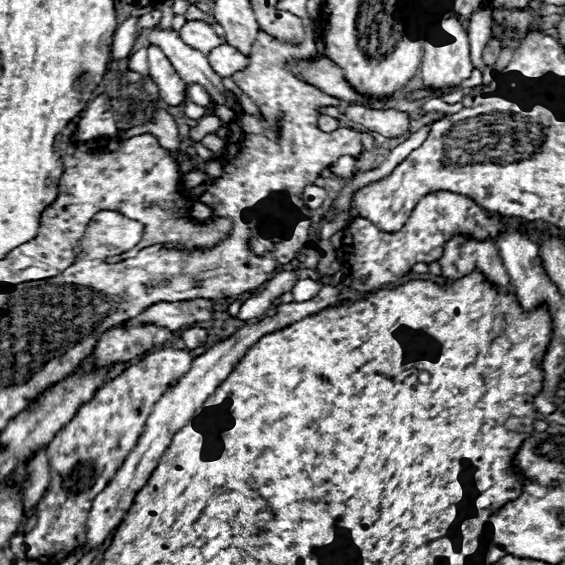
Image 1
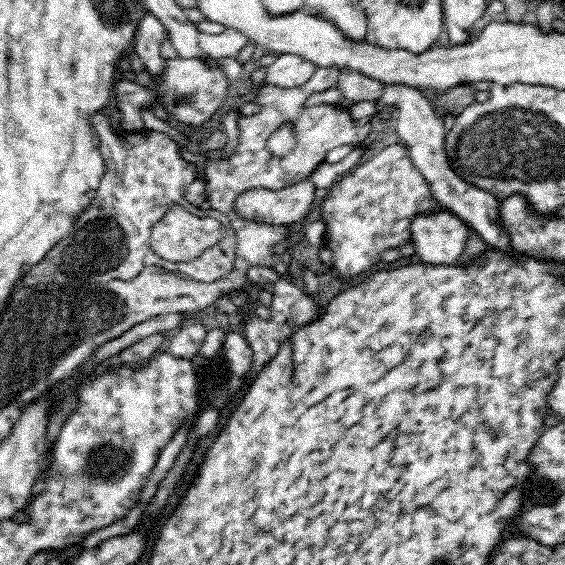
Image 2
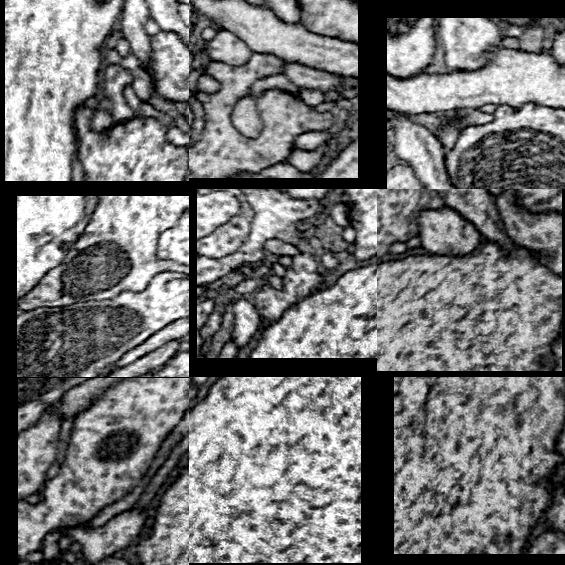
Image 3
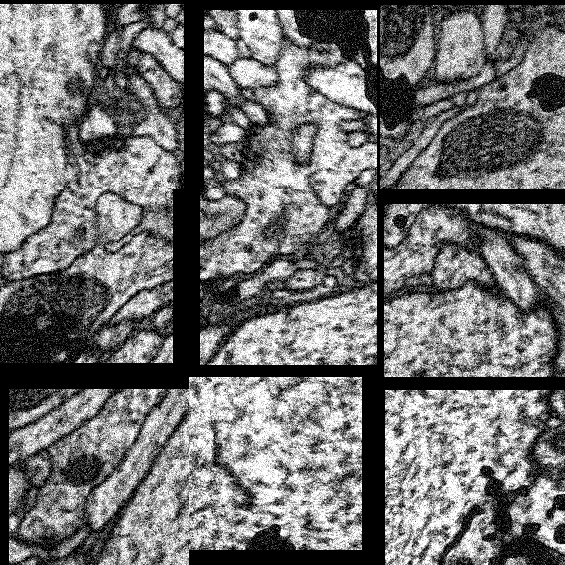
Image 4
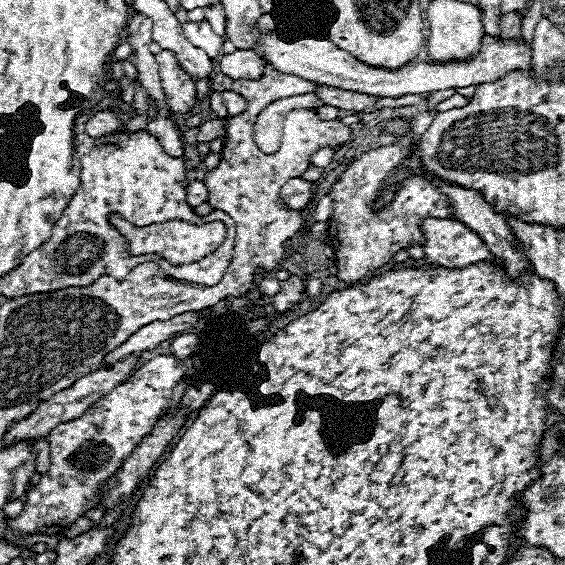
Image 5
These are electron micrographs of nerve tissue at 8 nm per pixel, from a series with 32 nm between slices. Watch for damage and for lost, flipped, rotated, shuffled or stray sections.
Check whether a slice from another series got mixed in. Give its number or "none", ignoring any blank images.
none

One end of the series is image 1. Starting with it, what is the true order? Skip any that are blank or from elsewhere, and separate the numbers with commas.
1, 4, 5, 3, 2

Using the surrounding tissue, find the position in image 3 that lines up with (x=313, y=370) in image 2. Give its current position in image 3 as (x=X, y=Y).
(x=317, y=335)

